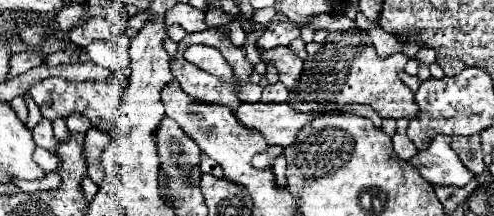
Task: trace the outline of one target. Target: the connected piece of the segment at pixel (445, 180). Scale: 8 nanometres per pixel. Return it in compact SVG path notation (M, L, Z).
M445 135L431 139L427 149L411 157L409 163L419 167L423 179L433 185L465 187L473 179L473 173L469 173L469 169L461 163L457 153L451 149L451 139Z

